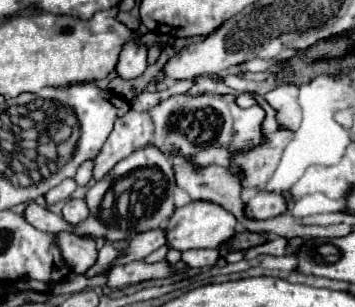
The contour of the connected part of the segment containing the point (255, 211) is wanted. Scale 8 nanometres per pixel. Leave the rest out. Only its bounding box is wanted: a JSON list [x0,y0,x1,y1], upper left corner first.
[247,190,287,220]

